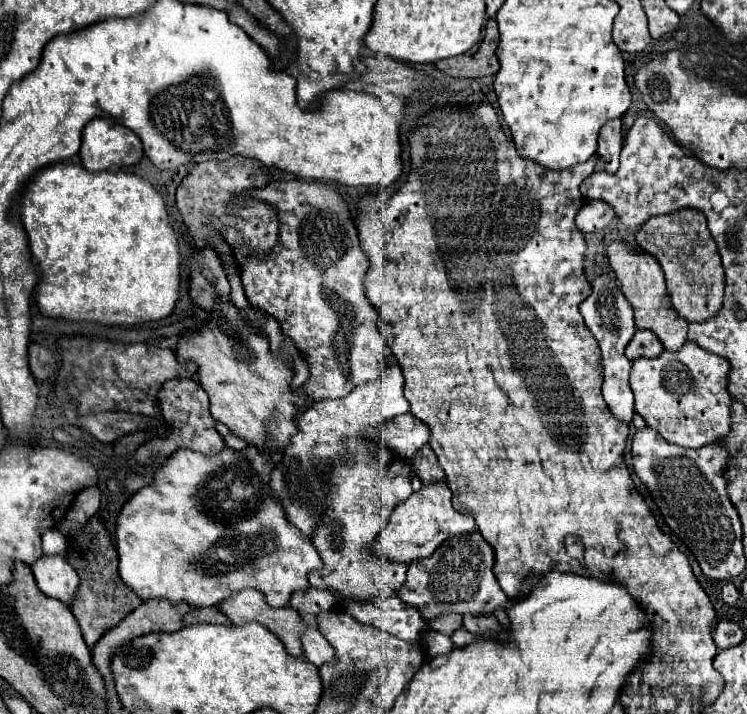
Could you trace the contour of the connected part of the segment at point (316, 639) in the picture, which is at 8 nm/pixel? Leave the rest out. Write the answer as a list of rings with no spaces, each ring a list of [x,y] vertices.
[[[311,627],[303,633],[303,651],[305,657],[317,667],[321,667],[323,663],[331,663],[335,659],[335,649],[329,643],[325,643],[325,637],[317,629]]]

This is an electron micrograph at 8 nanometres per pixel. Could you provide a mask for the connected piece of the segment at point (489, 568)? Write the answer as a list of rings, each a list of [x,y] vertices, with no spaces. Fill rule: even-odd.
[[[479,531],[455,535],[445,545],[441,545],[433,557],[419,559],[409,565],[407,583],[399,589],[399,599],[415,607],[425,621],[431,621],[441,613],[491,615],[497,607],[511,605],[493,575],[493,563],[493,549],[479,535]]]

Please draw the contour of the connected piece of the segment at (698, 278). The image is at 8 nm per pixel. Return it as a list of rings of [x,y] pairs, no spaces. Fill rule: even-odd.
[[[679,209],[667,215],[651,217],[637,233],[637,243],[663,267],[667,291],[679,315],[683,315],[689,323],[703,323],[719,313],[719,307],[723,305],[725,273],[703,213]]]

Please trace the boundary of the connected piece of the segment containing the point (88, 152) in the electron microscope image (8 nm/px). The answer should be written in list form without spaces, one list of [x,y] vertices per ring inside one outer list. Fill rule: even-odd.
[[[97,117],[91,123],[87,123],[87,127],[83,129],[79,157],[81,157],[81,163],[87,171],[97,173],[97,171],[105,171],[111,167],[125,167],[125,165],[139,163],[143,157],[143,145],[141,145],[139,137],[131,129],[123,127],[117,119]]]

